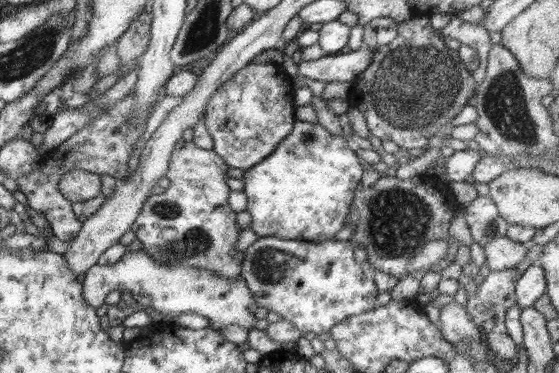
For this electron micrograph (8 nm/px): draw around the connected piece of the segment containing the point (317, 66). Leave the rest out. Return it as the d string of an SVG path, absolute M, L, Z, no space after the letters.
M361 48L334 55L323 56L317 61L303 61L298 65L298 75L322 82L344 82L357 79L371 63L374 51Z

